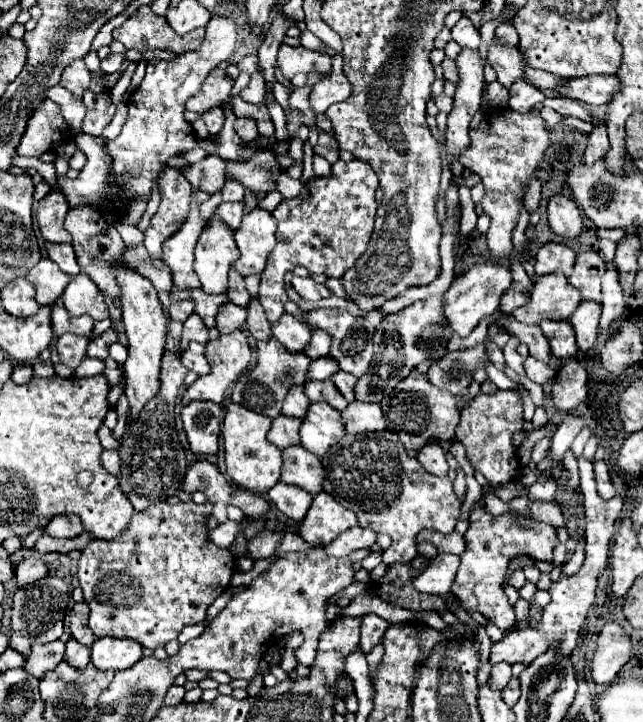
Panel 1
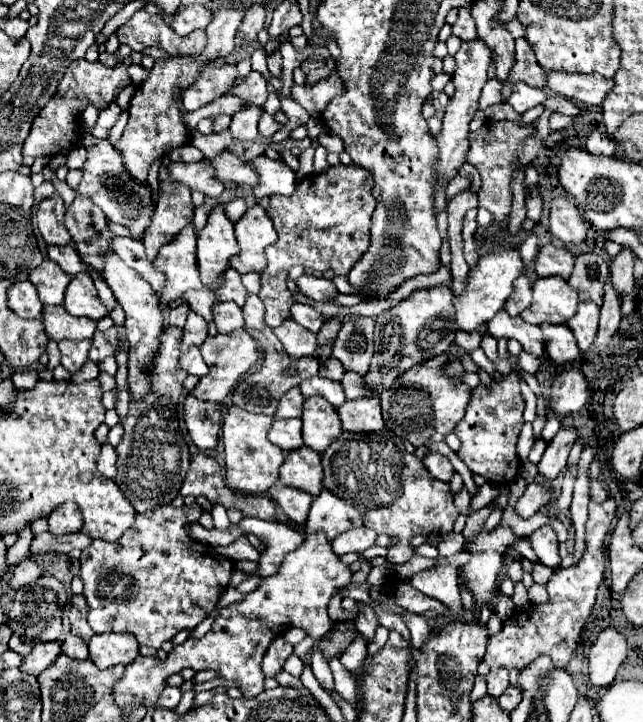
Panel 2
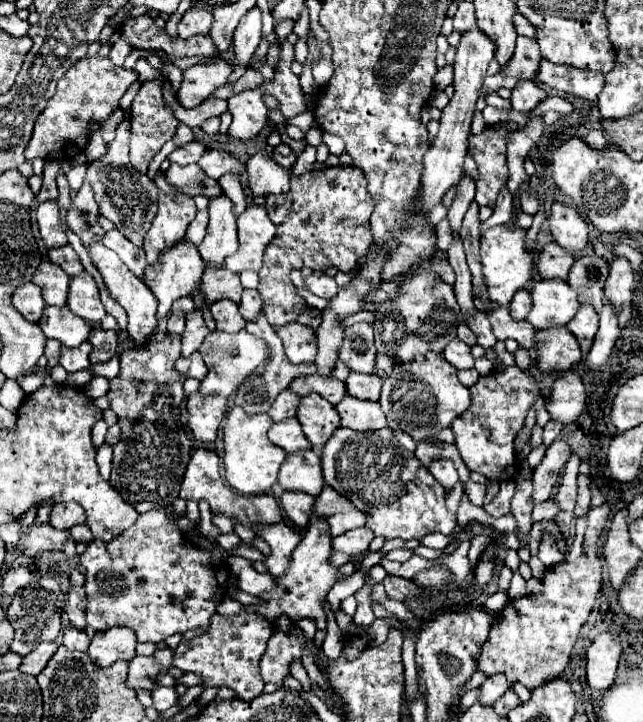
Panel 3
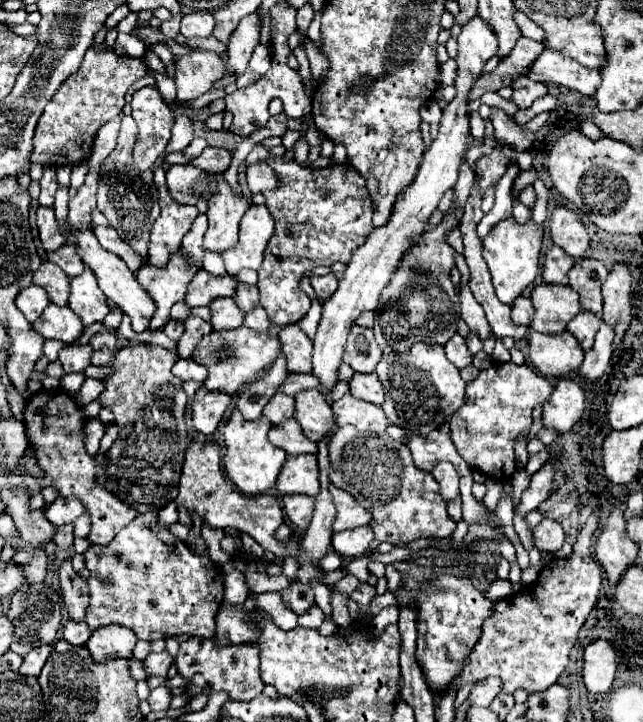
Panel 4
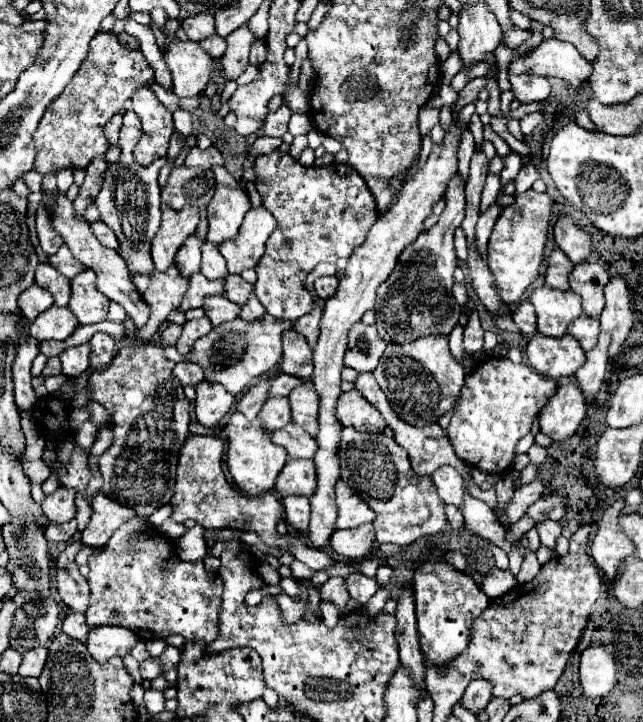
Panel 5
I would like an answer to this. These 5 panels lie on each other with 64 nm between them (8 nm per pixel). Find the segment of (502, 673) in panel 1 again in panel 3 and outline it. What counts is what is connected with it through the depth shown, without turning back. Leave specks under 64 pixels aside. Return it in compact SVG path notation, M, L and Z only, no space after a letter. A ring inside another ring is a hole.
M504 674L488 676L486 682L480 686L480 700L484 704L494 704L506 690L508 690L508 682Z

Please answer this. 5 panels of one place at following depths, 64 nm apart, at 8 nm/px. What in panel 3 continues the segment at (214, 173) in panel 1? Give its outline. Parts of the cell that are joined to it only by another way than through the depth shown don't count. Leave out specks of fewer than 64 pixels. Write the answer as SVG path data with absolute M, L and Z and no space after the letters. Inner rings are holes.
M170 164L170 168L164 172L166 180L182 190L188 196L206 196L206 198L216 198L222 194L222 188L216 180L208 178L206 172L198 166L198 164L188 164L188 166L180 166L180 164Z

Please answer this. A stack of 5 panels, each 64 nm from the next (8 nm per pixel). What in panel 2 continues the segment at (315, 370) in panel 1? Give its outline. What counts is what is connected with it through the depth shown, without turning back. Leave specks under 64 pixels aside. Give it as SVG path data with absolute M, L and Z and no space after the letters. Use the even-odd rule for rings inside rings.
M328 356L326 362L320 362L318 376L322 376L322 378L330 378L330 380L338 380L338 378L342 378L342 374L344 374L342 364L340 364L334 356Z

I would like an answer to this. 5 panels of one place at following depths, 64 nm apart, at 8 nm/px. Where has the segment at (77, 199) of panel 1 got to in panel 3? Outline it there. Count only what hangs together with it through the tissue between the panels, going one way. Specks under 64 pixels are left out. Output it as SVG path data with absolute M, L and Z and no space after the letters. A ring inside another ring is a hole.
M124 120L116 128L116 138L110 144L106 144L104 156L100 156L98 160L88 164L86 182L92 186L96 202L100 206L100 214L106 216L110 222L114 222L118 226L118 230L122 234L126 234L126 238L130 238L130 242L134 242L136 246L142 246L144 236L150 230L152 220L158 210L158 204L156 204L158 190L156 190L156 184L148 176L138 174L130 166L128 138L130 138L130 124L128 124L128 120Z

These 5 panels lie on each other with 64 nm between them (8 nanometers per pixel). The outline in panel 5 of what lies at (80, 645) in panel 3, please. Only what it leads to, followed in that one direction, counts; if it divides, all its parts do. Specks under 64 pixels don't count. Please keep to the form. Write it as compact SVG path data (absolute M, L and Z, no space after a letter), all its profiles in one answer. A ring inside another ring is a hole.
M68 614L68 616L62 620L62 632L68 634L72 640L84 642L84 640L88 638L90 626L86 626L84 614Z

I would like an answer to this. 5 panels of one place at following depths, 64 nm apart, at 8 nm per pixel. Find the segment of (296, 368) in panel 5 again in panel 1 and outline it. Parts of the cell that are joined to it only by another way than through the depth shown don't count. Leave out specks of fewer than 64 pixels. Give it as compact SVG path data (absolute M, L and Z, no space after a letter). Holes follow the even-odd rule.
M284 312L276 322L276 326L272 326L272 336L282 346L286 346L286 350L298 354L310 342L310 328L304 322L300 322L296 316Z

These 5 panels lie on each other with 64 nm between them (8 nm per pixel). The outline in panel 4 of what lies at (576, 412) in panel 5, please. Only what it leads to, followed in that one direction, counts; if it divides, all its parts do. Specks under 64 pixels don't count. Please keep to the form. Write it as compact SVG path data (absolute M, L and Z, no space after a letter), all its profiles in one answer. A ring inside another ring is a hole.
M562 378L554 386L552 396L544 402L544 426L558 434L570 432L584 412L584 390L574 378Z

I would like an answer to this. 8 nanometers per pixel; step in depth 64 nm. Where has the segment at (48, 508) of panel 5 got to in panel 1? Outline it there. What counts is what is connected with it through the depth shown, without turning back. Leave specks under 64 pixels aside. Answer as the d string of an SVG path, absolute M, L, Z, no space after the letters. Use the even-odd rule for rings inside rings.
M76 514L58 516L54 518L54 522L50 522L50 526L46 526L46 534L50 534L52 538L76 538L82 532L84 524Z

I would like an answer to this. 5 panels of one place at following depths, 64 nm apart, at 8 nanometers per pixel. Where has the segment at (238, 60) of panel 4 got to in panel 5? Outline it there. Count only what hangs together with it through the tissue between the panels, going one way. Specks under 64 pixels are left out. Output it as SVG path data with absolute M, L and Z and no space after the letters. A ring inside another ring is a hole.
M242 24L236 28L228 38L226 38L226 52L218 60L220 72L226 76L226 80L236 80L248 66L248 56L250 56L250 46L254 42L254 34L248 28L248 24Z

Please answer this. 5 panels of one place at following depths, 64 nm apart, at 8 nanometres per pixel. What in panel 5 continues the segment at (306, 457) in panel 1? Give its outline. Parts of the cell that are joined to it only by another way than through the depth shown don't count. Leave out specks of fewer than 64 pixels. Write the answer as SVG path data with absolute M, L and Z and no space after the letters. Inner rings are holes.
M288 460L276 478L276 492L286 496L312 496L316 492L316 466L314 460Z

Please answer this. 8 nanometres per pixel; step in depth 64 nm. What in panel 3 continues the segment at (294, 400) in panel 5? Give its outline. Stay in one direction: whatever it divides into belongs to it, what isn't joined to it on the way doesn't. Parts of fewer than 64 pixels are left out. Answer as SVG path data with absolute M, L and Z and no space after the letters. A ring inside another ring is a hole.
M320 394L302 396L298 406L298 420L312 448L322 448L330 440L334 430L340 426L338 412Z

